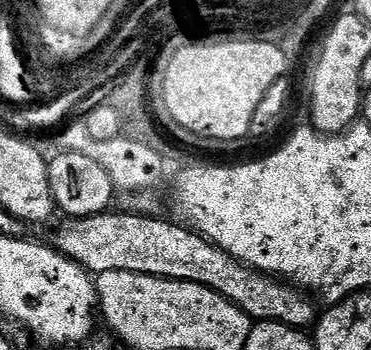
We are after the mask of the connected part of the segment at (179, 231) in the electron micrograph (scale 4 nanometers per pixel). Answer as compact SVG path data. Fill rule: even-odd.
M107 210L99 216L83 216L66 222L70 224L64 225L52 239L53 247L91 274L131 272L161 280L202 284L232 302L254 322L275 320L306 330L317 321L319 309L314 309L313 302L309 300L311 297L303 289L279 277L258 272L249 264L240 263L223 248L217 248L205 240L193 228L173 219L161 220L158 216L137 216L134 212L114 211Z

